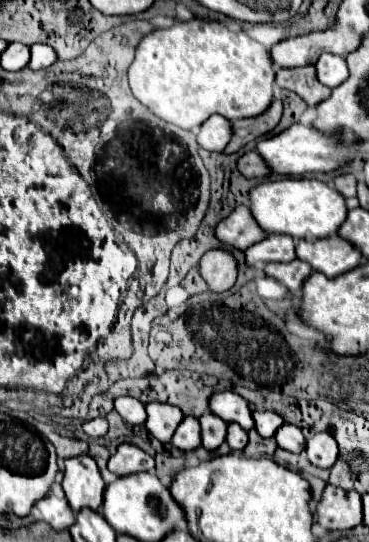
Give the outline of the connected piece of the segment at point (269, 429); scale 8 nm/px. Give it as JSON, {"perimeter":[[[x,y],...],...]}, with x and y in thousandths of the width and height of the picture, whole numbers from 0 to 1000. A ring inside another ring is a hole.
{"perimeter":[[[686,758],[686,773],[691,773],[691,792],[713,806],[740,806],[745,795],[772,780],[762,766],[734,758]]]}

